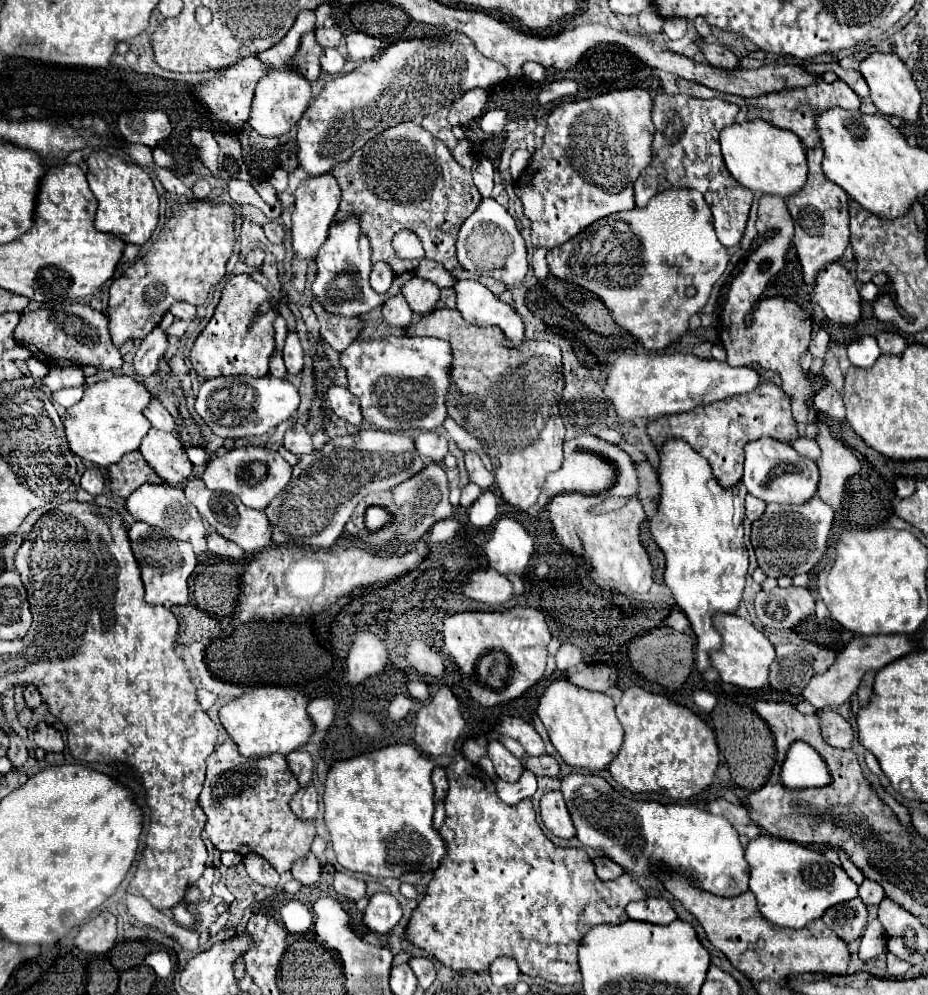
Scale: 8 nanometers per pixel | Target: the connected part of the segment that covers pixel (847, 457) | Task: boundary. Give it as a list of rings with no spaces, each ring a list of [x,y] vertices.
[[[817,422],[817,428],[817,442],[821,446],[821,458],[817,460],[821,472],[817,496],[835,512],[839,512],[845,484],[855,474],[855,470],[859,470],[859,460],[849,448],[831,436],[825,422]]]

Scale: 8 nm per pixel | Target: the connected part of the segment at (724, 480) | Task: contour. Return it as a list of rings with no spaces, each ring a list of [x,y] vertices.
[[[763,382],[751,394],[737,396],[727,402],[701,406],[681,416],[663,416],[651,420],[647,426],[647,434],[657,450],[667,442],[667,438],[685,440],[695,452],[699,452],[711,464],[713,476],[723,488],[731,488],[741,480],[745,460],[743,448],[751,440],[759,440],[761,436],[773,436],[779,438],[783,444],[793,444],[793,440],[799,438],[797,422],[793,420],[789,408],[789,396],[783,392],[781,386],[773,382]]]

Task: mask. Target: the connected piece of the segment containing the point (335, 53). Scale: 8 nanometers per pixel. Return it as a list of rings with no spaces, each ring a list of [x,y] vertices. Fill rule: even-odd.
[[[325,50],[321,54],[321,68],[329,74],[339,74],[343,70],[343,64],[345,64],[345,58],[341,56],[339,50]]]

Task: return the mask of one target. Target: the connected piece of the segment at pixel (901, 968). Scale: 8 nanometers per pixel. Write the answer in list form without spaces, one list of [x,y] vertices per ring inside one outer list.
[[[888,952],[886,956],[886,966],[891,975],[899,977],[905,975],[905,973],[911,967],[911,964],[903,960],[899,960],[893,954]]]

